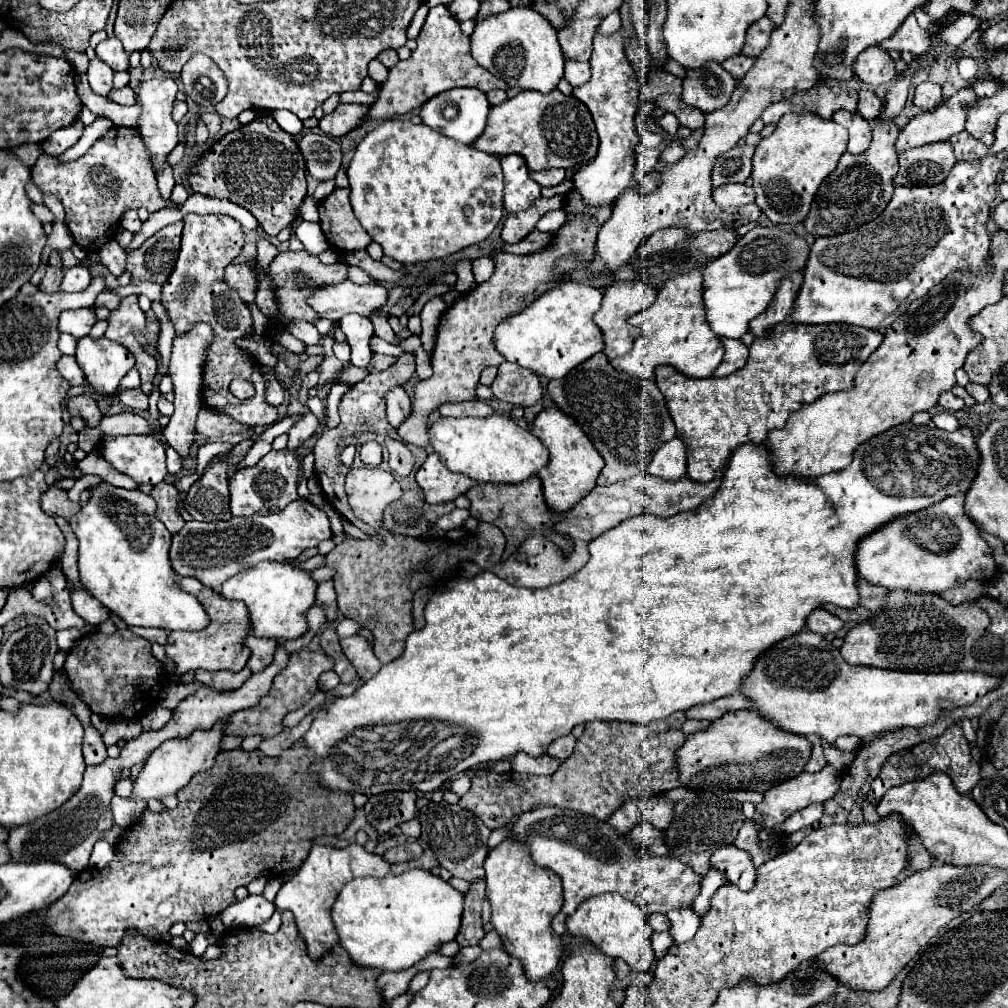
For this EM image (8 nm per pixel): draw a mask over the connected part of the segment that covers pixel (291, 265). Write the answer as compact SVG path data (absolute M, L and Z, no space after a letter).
M286 251L286 253L280 253L272 261L272 265L270 265L270 277L274 279L274 283L282 283L274 291L274 297L278 299L278 305L280 305L280 313L278 313L278 319L276 321L280 325L286 325L292 319L314 321L318 315L316 315L316 311L312 311L312 307L306 305L306 297L310 297L322 285L332 285L332 283L346 281L348 279L348 265L344 265L344 263L322 265L318 257L314 257L314 255L306 253L306 251L300 251L300 253Z

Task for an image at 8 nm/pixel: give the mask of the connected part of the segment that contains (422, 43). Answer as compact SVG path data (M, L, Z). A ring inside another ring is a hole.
M438 5L432 7L428 13L428 19L418 35L418 49L412 51L410 59L406 61L398 61L396 67L390 69L388 81L384 85L380 85L380 97L378 101L370 107L370 115L368 115L368 123L374 121L382 121L382 119L390 119L394 115L404 115L416 107L420 107L422 103L426 103L430 97L454 89L454 87L478 87L480 91L490 91L490 89L510 89L507 83L502 79L494 77L490 71L484 71L484 67L480 67L472 55L470 55L470 37L462 33L460 23L456 19L452 19L452 13L448 11L448 7Z

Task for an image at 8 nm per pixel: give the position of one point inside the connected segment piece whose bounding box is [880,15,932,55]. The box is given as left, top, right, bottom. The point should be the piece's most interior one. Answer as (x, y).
(910, 36)

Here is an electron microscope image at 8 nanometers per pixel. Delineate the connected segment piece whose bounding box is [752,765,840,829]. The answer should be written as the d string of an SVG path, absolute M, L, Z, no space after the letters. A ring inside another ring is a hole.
M826 765L822 771L818 773L800 773L798 777L794 779L788 779L776 787L770 787L766 793L764 793L764 799L762 803L756 805L756 813L752 817L752 821L756 823L756 827L764 827L764 829L772 829L776 827L778 823L782 823L784 819L788 819L794 811L800 811L804 807L808 807L810 803L824 803L828 799L834 797L834 793L838 791L840 787L840 773Z

